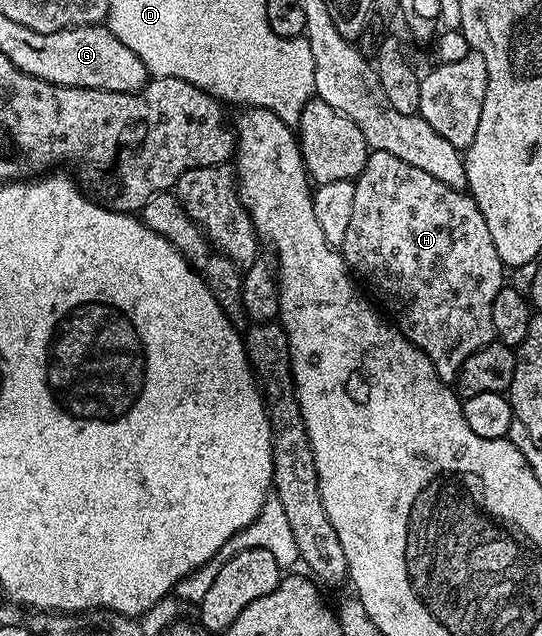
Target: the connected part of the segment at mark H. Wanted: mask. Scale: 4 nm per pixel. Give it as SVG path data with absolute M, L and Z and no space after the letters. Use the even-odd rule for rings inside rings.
M383 151L370 152L364 169L354 180L354 188L356 198L352 205L352 218L348 224L348 233L344 233L344 241L340 248L347 267L363 284L366 282L370 286L369 294L379 304L382 302L386 306L385 314L387 316L394 315L393 322L398 330L405 339L412 341L412 345L416 345L425 353L428 361L432 361L439 377L444 382L453 384L457 380L464 361L468 361L468 357L472 357L472 353L476 353L476 349L495 342L492 329L492 301L496 301L496 293L500 293L500 289L504 286L504 279L502 279L504 268L496 253L496 245L492 245L492 233L488 233L488 225L484 225L484 217L476 205L474 196L466 191L452 189L448 185L444 185L444 181L432 177L432 173L424 173L424 169L416 169L416 165L408 165L408 161L400 161L400 157L392 157L392 153Z

